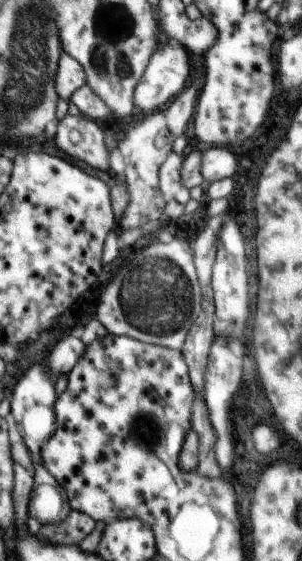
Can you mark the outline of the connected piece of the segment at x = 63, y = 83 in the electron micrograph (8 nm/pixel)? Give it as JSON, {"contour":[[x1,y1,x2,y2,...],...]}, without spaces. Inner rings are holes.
{"contour":[[64,51,59,58,59,69,55,76,57,95,65,101,70,101,71,95,86,83,86,73,83,66]]}

